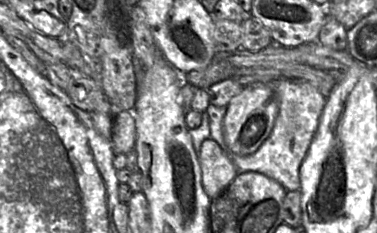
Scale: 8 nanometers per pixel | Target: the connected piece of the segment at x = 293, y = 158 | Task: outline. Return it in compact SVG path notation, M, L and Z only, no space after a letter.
M276 80L274 85L279 101L279 113L270 136L252 154L230 154L238 173L255 171L278 183L287 191L300 188L299 170L318 129L326 98L305 82Z

